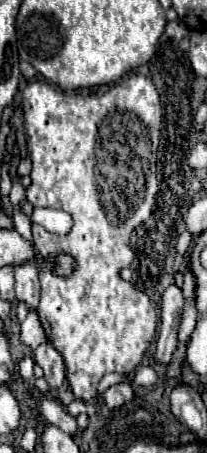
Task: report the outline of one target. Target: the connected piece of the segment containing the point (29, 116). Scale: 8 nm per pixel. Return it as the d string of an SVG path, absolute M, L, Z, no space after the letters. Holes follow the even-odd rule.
M131 74L127 78L123 78L119 84L111 86L105 94L101 96L79 96L79 94L67 94L59 88L55 88L47 82L29 82L27 88L23 90L23 118L25 118L25 132L27 132L27 149L31 152L31 160L33 160L33 170L30 172L31 186L27 188L27 200L33 206L43 206L43 208L59 208L67 214L71 214L73 218L73 228L69 234L65 236L57 236L47 232L43 226L33 224L33 242L35 242L35 250L39 250L39 280L41 280L41 302L37 308L41 326L47 334L47 340L61 352L65 366L67 366L67 382L75 394L75 398L83 398L85 402L93 400L97 394L97 384L99 380L107 374L107 372L117 372L117 374L131 374L135 370L135 366L141 362L149 342L155 336L155 326L157 326L157 310L155 306L149 302L149 296L135 290L129 282L119 278L119 270L129 266L133 262L133 252L129 248L129 236L131 230L139 224L143 224L151 212L153 212L153 204L155 204L155 196L159 192L157 188L157 146L159 146L159 134L161 134L161 122L163 122L163 108L161 108L161 100L159 100L159 92L153 84L153 80L149 76L143 74ZM55 252L67 252L77 260L77 268L75 274L71 274L71 278L55 278L55 274L51 274L47 270L47 266L51 266L51 260L55 256Z

